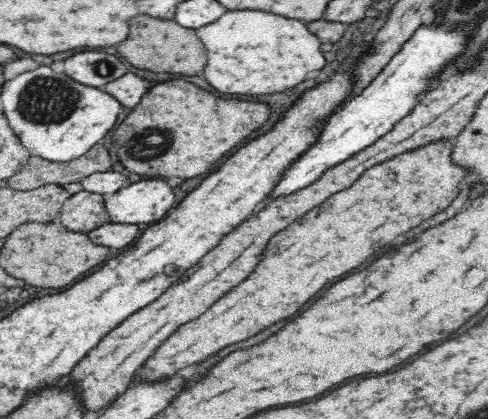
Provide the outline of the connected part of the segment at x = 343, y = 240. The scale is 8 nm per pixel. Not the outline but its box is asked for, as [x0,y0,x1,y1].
[138,139,470,382]

